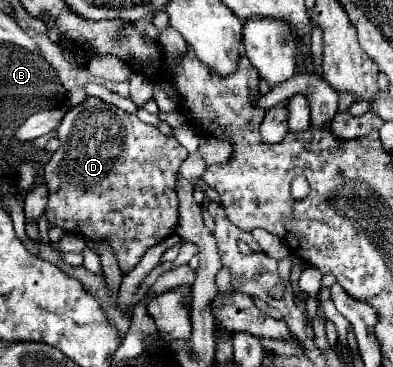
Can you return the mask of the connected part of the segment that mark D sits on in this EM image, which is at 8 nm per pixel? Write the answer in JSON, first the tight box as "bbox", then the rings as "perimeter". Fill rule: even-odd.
{"bbox":[45,97,189,273],"perimeter":[[[93,97],[65,115],[57,127],[57,137],[61,147],[45,167],[45,181],[49,185],[49,225],[61,227],[69,233],[79,233],[91,241],[109,239],[121,271],[129,273],[135,269],[143,253],[155,243],[167,239],[179,223],[175,175],[179,173],[183,159],[189,155],[187,149],[171,135],[163,135],[157,127],[143,123],[137,115],[129,115]]]}

